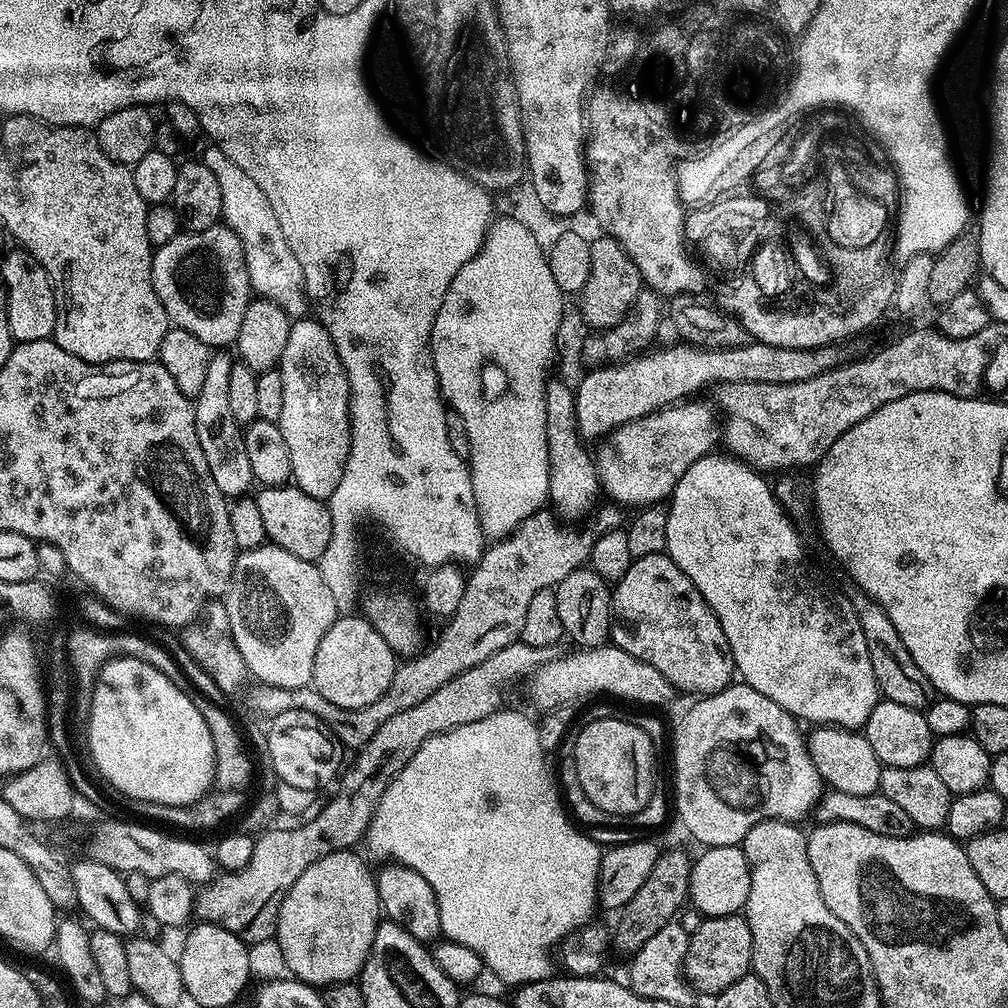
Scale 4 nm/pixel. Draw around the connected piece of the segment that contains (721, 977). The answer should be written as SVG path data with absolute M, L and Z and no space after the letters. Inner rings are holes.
M743 915L710 916L701 919L700 928L691 933L682 973L693 989L715 994L726 990L738 978L749 975L752 966L752 939Z

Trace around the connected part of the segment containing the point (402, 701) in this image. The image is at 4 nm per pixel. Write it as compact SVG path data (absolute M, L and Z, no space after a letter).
M541 510L523 520L519 527L512 532L512 535L493 543L492 549L489 552L487 549L480 559L475 561L473 568L476 569L467 573L462 598L458 602L455 612L447 617L445 624L448 625L445 626L444 633L437 638L436 645L429 652L427 650L421 651L407 662L401 663L396 669L390 686L386 686L386 694L382 694L382 698L370 702L370 706L343 708L342 706L334 706L334 702L322 698L322 694L318 694L318 690L311 686L307 688L283 688L282 686L270 686L256 682L253 683L253 688L248 692L249 710L257 712L258 715L265 716L265 718L286 714L286 710L305 712L313 716L317 725L323 726L328 735L343 745L345 749L348 747L352 748L351 750L359 750L362 746L366 746L366 742L370 742L370 738L374 738L376 731L382 727L382 722L394 718L394 714L402 714L402 710L410 710L410 706L418 706L418 702L426 702L426 698L430 698L430 694L434 694L434 690L446 686L446 682L450 682L458 674L486 662L486 658L498 654L498 650L517 643L520 640L522 622L526 620L526 609L530 606L530 598L534 598L534 594L538 594L538 590L555 589L556 585L562 582L562 578L566 578L566 574L570 574L575 568L585 567L590 556L586 544L583 544L578 537L567 532L566 529L559 528L559 526L564 526L557 523L551 515L548 517L545 514L547 513Z

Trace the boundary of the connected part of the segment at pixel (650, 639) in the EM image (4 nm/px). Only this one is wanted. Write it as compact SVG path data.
M664 552L646 554L646 558L633 560L630 570L626 570L621 580L615 581L612 588L612 618L611 643L626 650L626 654L652 664L654 670L662 674L662 678L671 682L673 689L700 692L696 694L706 697L733 683L732 651L726 642L726 634L722 634L718 618L694 586L694 582L686 578L683 570Z

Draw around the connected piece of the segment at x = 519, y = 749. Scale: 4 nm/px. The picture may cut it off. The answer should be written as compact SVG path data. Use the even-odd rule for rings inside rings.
M501 710L473 724L463 724L453 728L451 732L442 732L439 736L424 740L414 756L388 781L380 800L376 803L372 821L368 823L366 831L369 852L367 855L388 860L384 862L391 862L393 865L401 864L422 874L422 878L430 882L438 898L438 910L442 918L441 933L456 944L468 946L470 950L474 950L474 954L482 958L485 969L489 973L493 972L502 983L512 984L511 986L523 986L532 984L535 980L545 979L552 968L552 956L548 953L548 948L554 947L559 940L567 941L573 934L579 933L589 923L587 920L591 918L592 911L598 908L602 848L599 848L586 833L579 832L584 830L577 827L570 819L565 801L562 799L561 789L553 773L552 776L548 773L544 760L546 760L546 753L542 750L538 738L537 721L523 716L520 712Z

